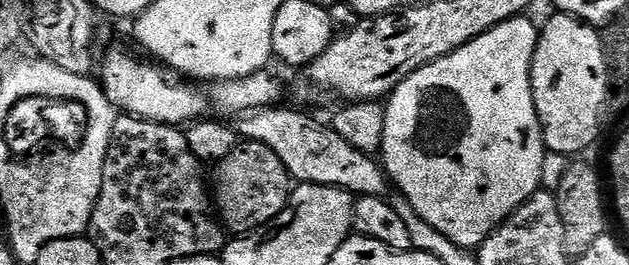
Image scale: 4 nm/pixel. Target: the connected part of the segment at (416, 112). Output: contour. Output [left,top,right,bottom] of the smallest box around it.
[380,17,548,249]

